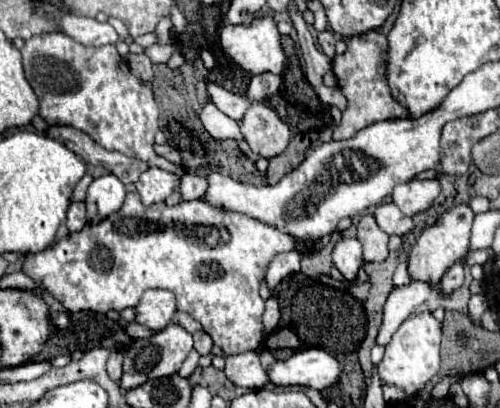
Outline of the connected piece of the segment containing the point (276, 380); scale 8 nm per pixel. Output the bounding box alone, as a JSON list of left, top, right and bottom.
[268,348,342,390]

